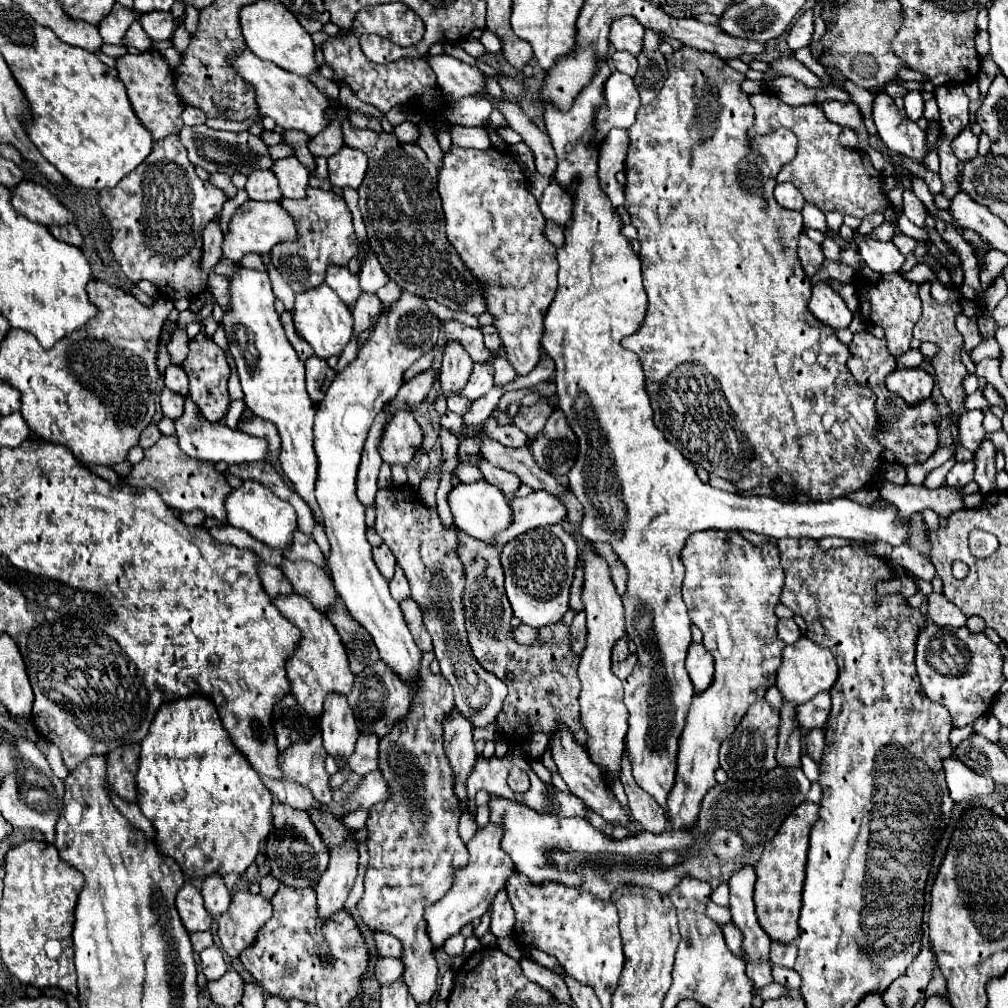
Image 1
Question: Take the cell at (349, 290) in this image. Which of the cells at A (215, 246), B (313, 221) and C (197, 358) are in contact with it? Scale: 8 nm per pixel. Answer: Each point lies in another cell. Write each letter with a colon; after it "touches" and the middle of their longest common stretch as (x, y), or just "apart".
A: apart
B: touches (328, 266)
C: apart

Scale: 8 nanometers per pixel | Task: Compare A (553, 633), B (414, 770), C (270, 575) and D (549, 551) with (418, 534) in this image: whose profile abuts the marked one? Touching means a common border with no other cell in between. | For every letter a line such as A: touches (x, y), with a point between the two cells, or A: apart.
A: touches (466, 630)
B: touches (451, 686)
C: apart
D: apart

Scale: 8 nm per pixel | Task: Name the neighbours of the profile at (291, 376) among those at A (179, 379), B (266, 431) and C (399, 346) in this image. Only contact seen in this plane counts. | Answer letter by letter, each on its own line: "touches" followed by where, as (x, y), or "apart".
A: apart
B: touches (275, 428)
C: touches (317, 467)

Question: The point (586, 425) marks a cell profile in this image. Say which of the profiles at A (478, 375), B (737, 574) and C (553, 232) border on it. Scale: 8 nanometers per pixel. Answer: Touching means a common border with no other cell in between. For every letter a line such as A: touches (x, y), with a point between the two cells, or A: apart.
A: apart
B: touches (684, 566)
C: touches (564, 238)

